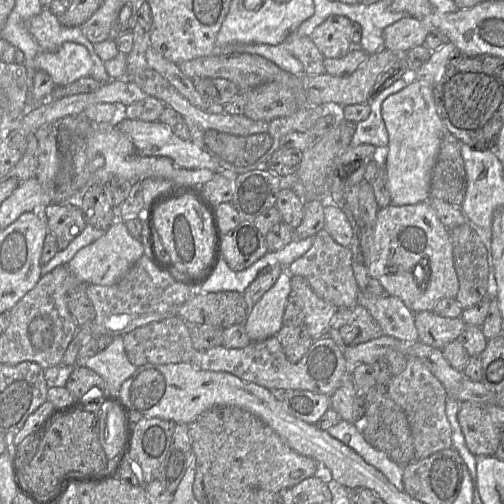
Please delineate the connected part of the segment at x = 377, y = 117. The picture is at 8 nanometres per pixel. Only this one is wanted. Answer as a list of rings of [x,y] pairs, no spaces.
[[[401,78],[370,99],[370,114],[367,119],[356,123],[350,146],[374,145],[380,152],[388,146],[388,132],[382,118],[382,104],[386,98],[404,89],[408,84]]]

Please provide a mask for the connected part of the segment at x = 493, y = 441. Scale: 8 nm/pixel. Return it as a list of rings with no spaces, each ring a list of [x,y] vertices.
[[[460,402],[457,419],[463,433],[468,450],[479,456],[493,456],[501,443],[500,426],[497,425],[488,414],[485,407],[473,402]]]

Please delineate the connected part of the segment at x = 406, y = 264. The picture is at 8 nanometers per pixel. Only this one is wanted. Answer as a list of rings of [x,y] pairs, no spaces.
[[[428,201],[379,209],[373,229],[365,225],[361,241],[369,274],[413,313],[432,311],[438,301],[455,298],[459,290],[449,230]]]

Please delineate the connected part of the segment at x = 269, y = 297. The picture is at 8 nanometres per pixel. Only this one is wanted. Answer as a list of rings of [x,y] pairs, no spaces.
[[[284,269],[274,285],[250,309],[244,323],[251,342],[276,336],[283,326],[283,315],[291,293],[291,275]]]

